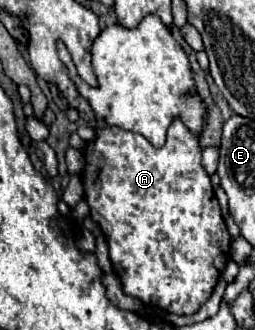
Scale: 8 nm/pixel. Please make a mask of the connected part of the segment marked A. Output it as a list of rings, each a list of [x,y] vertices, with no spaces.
[[[180,120],[170,124],[168,140],[162,148],[154,148],[142,134],[118,126],[100,128],[96,132],[98,138],[84,148],[84,194],[92,220],[100,224],[108,240],[110,260],[122,280],[124,294],[174,314],[194,314],[208,300],[220,272],[230,260],[230,236],[210,178],[200,164],[202,150],[196,136],[192,136]]]

